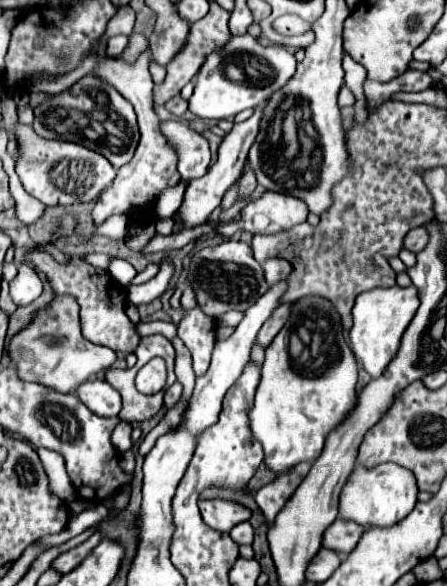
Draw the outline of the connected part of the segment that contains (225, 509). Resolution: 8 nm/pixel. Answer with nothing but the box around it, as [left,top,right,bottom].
[199,500,251,532]

